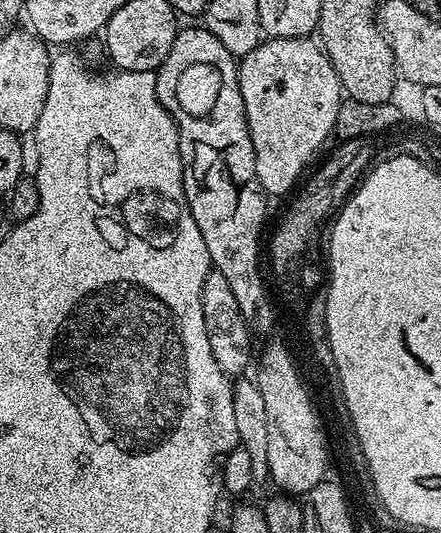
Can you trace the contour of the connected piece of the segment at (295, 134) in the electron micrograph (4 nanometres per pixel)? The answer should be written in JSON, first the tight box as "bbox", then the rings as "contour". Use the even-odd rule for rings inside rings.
{"bbox":[237,38,343,196],"contour":[[[269,38],[240,59],[237,79],[249,121],[251,144],[255,148],[255,172],[261,189],[269,196],[285,194],[289,189],[292,191],[310,169],[309,161],[317,153],[322,153],[329,133],[335,128],[335,116],[339,116],[343,101],[339,76],[316,41],[309,38]]]}

